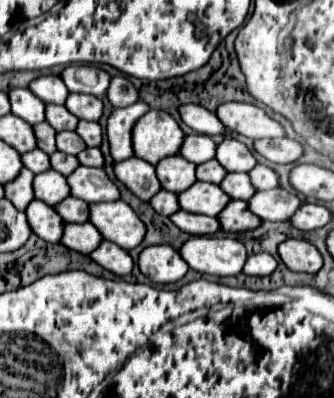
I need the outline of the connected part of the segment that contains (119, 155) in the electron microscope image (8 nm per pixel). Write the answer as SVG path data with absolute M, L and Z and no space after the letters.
M135 102L133 106L127 108L115 108L107 120L107 138L109 138L109 148L111 156L115 162L127 160L133 156L131 148L131 130L133 124L149 112L149 106L145 102Z

